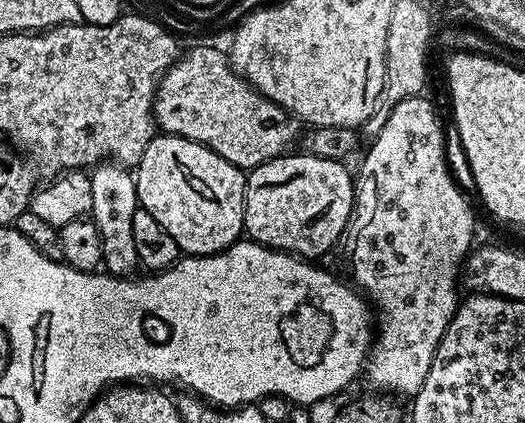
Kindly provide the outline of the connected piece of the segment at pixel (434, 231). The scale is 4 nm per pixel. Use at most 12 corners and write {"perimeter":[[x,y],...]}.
{"perimeter":[[428,96],[354,174],[342,247],[380,313],[362,371],[415,396],[476,218]]}

